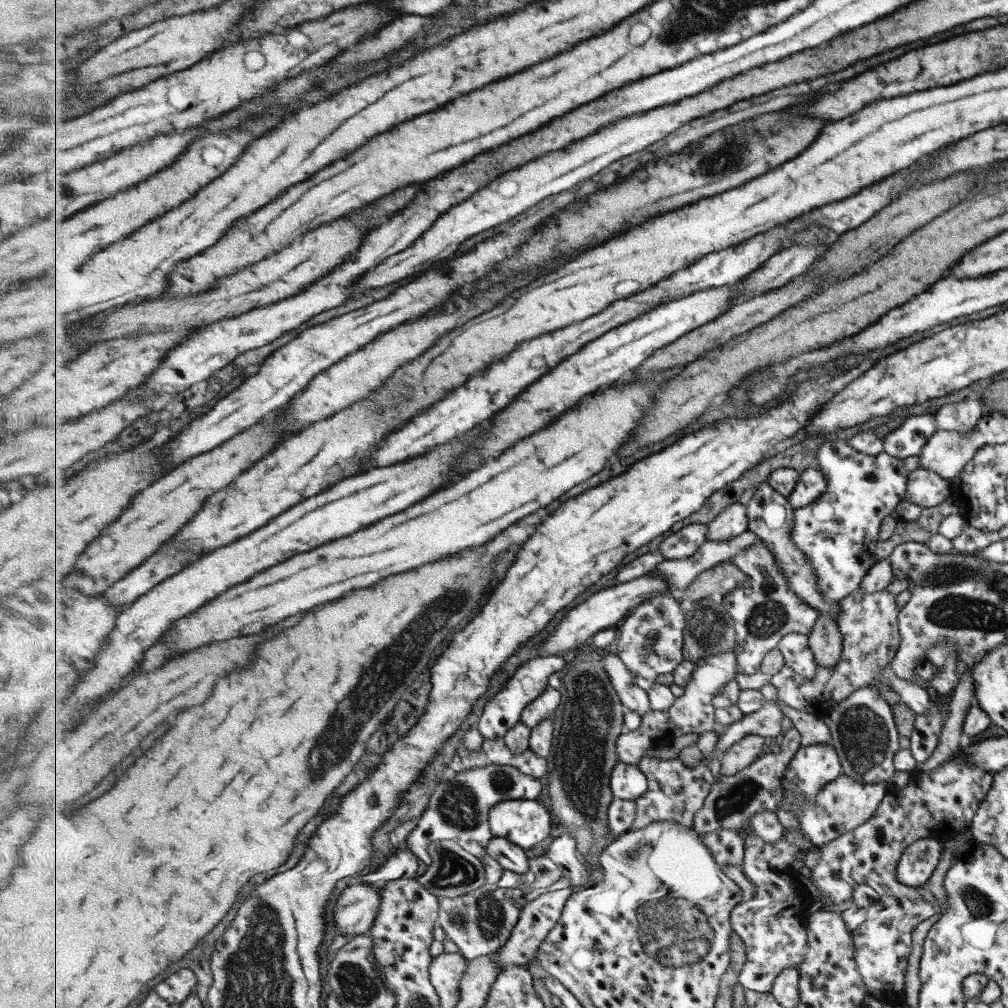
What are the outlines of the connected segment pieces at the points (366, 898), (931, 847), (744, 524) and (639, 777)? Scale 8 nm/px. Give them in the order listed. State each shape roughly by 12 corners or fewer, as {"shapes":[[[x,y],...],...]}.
{"shapes":[[[381,884],[343,889],[334,921],[343,936],[369,934],[381,908]],[[934,836],[913,841],[897,861],[897,879],[921,888],[943,846]],[[731,504],[709,525],[707,538],[730,542],[750,528],[747,505]],[[619,762],[612,775],[615,797],[635,801],[649,788],[638,765]]]}

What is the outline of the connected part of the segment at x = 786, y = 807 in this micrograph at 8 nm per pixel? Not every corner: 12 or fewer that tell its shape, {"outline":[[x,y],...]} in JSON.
{"outline":[[830,744],[802,746],[783,776],[777,813],[784,828],[802,830],[799,812],[840,777]]}

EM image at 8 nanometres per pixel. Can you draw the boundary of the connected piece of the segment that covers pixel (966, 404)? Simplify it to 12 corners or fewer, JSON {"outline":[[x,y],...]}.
{"outline":[[979,398],[945,404],[934,415],[935,430],[973,431],[983,416]]}

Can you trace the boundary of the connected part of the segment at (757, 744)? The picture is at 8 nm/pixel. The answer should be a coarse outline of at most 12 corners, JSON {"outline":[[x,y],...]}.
{"outline":[[749,735],[722,758],[720,775],[735,776],[764,754],[765,737]]}

